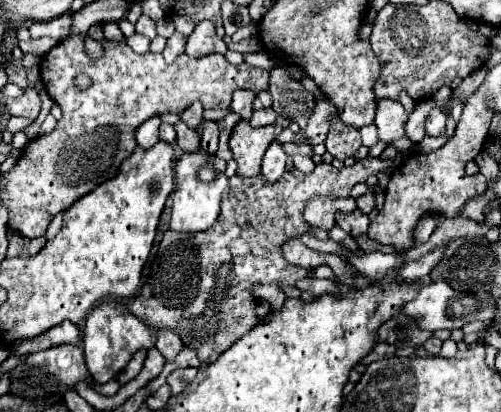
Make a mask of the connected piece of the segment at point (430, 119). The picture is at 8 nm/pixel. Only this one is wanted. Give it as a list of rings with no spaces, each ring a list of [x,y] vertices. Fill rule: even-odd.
[[[433,110],[427,116],[427,124],[425,124],[427,136],[443,136],[445,134],[445,122],[447,122],[447,116],[441,110]]]

